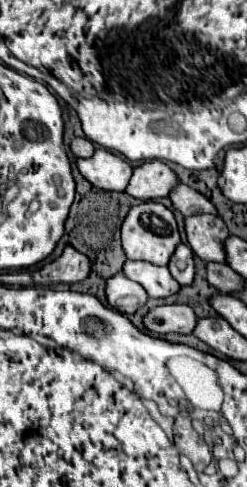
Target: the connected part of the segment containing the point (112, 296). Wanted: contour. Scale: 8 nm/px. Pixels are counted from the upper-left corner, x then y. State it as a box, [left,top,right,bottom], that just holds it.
[105,273,149,313]

